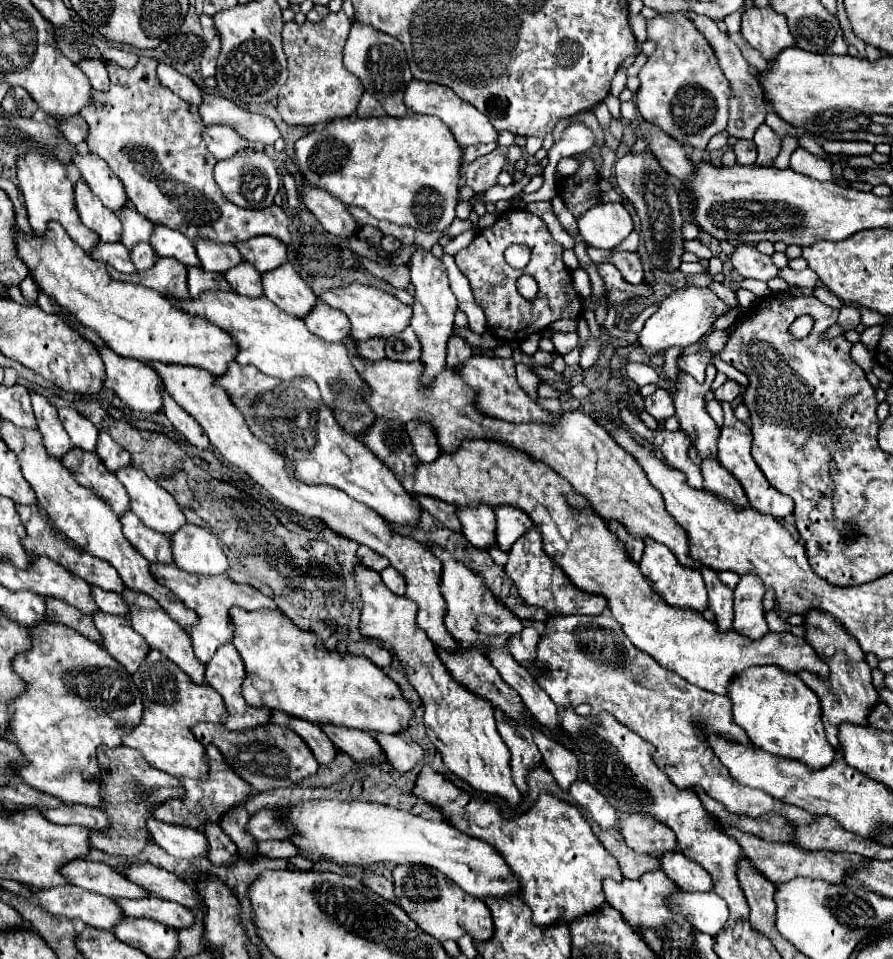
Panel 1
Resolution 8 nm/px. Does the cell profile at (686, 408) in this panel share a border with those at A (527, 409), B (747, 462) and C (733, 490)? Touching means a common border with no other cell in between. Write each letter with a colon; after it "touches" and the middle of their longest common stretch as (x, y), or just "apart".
A: apart
B: touches (717, 442)
C: touches (709, 455)

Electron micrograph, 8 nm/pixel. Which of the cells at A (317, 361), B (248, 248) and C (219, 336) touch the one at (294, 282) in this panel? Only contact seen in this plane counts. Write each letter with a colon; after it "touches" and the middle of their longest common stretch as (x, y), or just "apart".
A: touches (281, 309)
B: touches (273, 268)
C: apart

